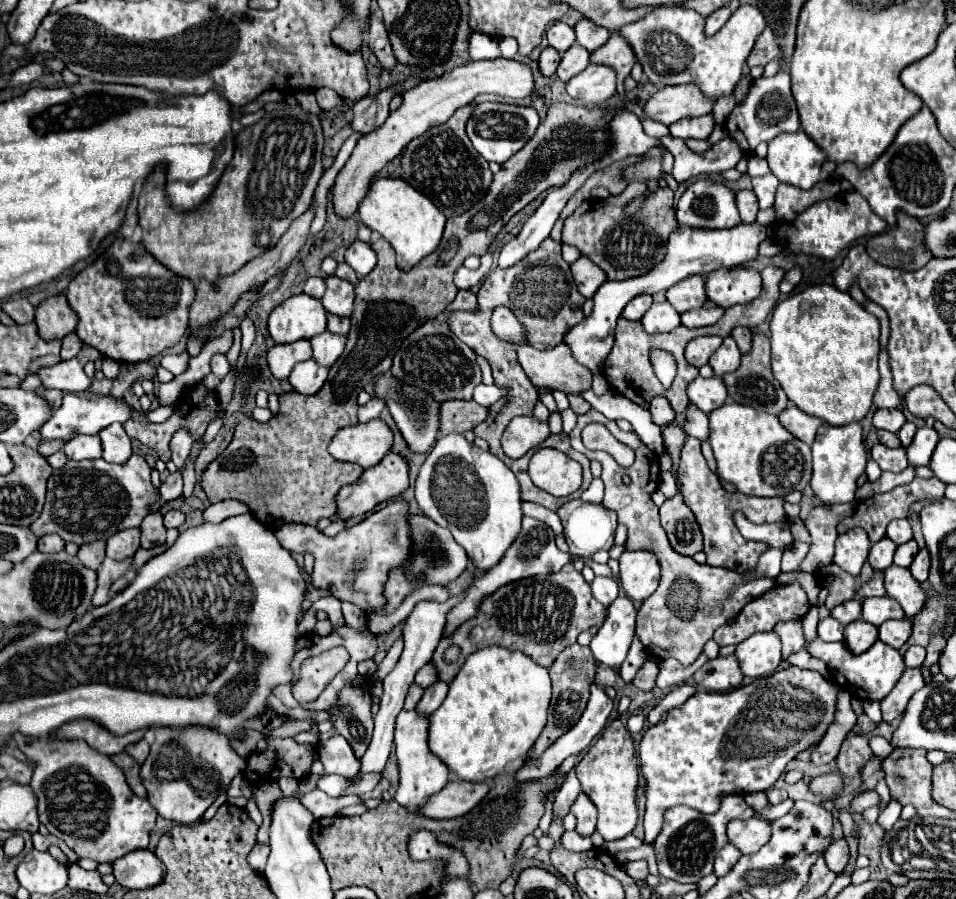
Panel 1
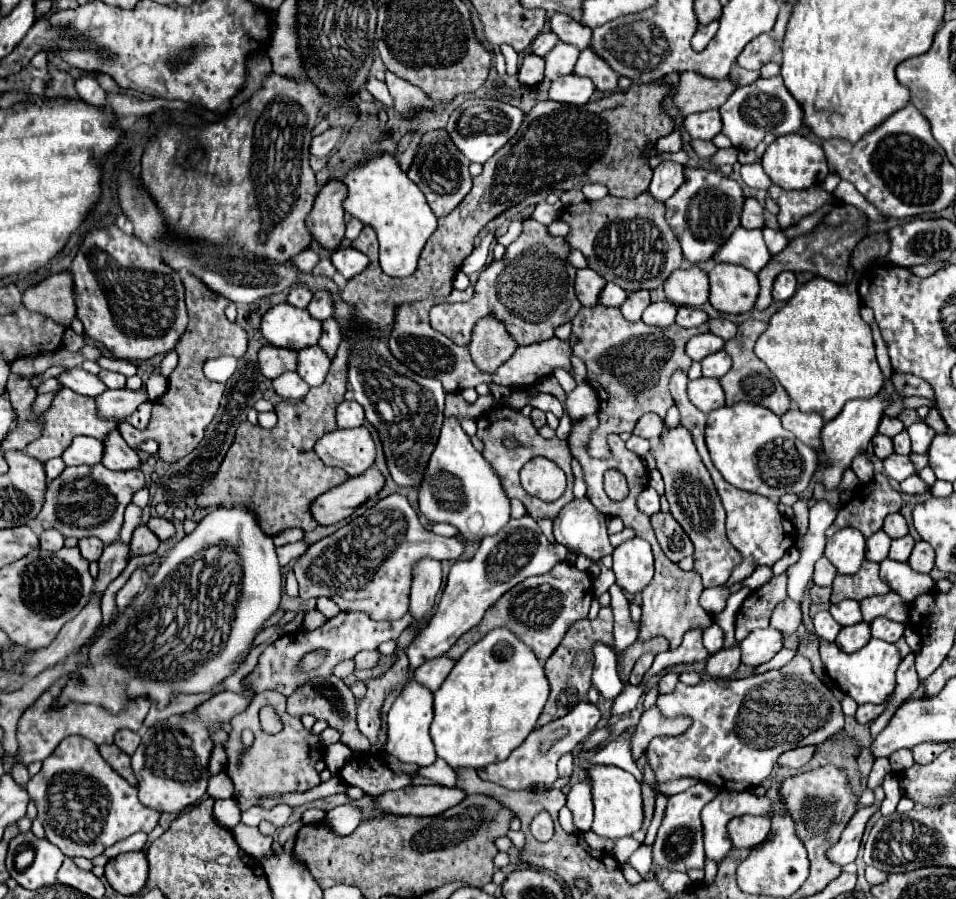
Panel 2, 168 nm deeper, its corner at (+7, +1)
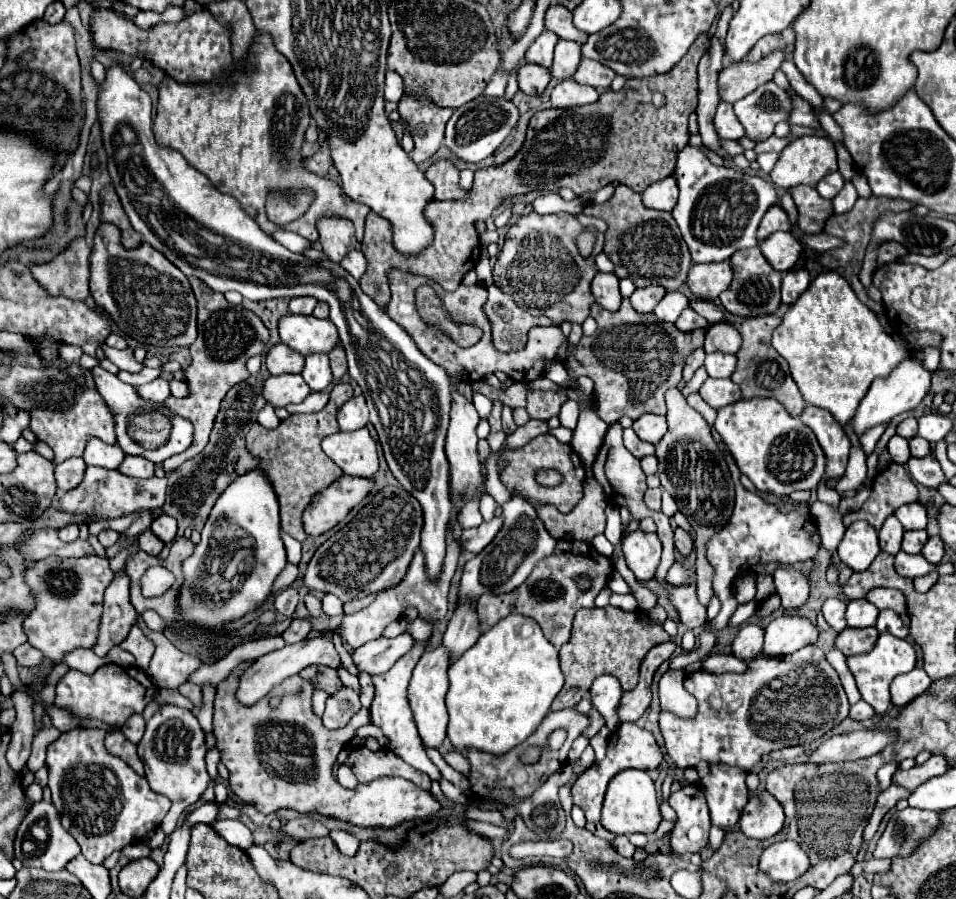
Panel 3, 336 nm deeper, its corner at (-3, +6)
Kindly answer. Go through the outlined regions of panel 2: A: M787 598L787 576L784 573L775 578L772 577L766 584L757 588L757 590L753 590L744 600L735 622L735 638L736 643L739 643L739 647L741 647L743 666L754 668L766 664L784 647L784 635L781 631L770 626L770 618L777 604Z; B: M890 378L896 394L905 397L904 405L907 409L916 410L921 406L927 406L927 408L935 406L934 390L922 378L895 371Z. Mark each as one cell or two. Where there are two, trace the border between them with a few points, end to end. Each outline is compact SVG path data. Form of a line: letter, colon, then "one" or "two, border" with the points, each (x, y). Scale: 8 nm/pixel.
A: two, border (769, 626), (751, 631), (739, 643)
B: two, border (905, 397), (922, 396), (929, 397), (932, 400)

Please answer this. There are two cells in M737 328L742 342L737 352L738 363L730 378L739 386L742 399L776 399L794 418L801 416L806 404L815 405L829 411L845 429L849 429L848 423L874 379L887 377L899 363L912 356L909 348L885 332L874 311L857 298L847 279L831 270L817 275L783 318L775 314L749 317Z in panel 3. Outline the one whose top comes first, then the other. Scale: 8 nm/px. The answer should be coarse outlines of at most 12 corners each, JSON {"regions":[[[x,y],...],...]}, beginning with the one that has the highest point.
{"regions":[[[825,270],[771,345],[806,404],[849,429],[912,356]],[[745,318],[730,378],[742,399],[806,407],[787,361],[771,345],[782,318]]]}

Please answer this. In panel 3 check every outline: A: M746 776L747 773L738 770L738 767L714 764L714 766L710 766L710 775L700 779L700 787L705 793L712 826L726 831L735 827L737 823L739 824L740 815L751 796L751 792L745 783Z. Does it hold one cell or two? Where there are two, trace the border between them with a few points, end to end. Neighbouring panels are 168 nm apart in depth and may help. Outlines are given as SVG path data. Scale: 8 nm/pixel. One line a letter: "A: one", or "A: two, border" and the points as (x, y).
A: one

